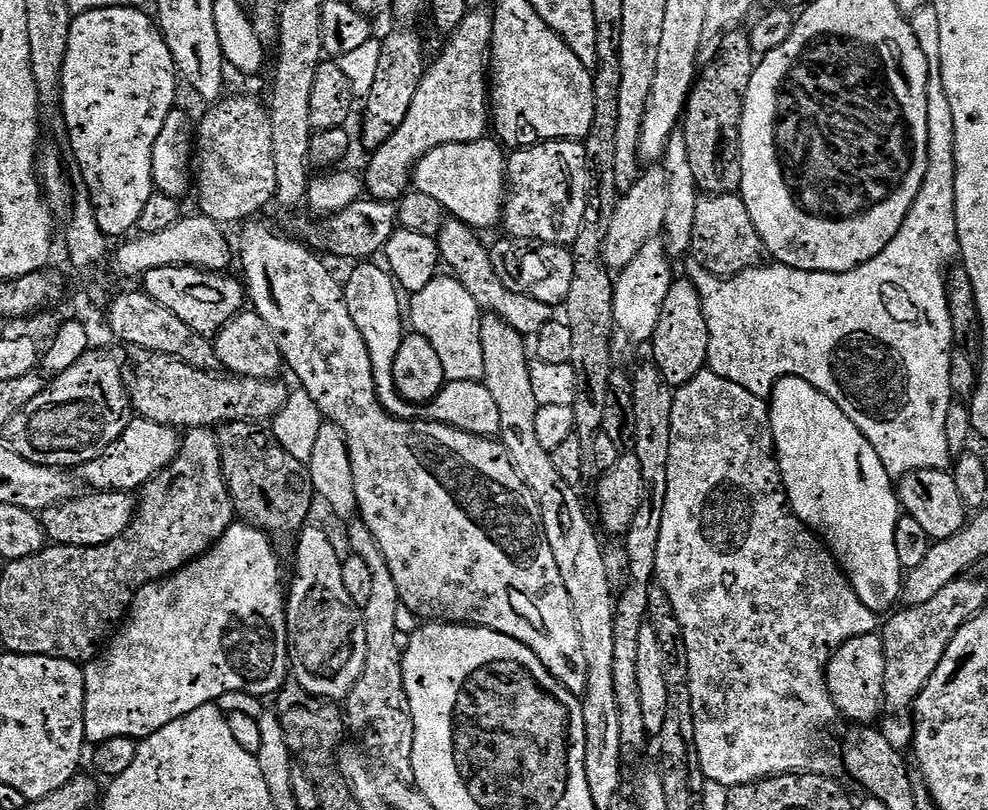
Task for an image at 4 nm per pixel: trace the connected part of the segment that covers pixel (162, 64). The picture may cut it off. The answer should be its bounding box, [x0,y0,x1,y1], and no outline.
[58,8,178,238]

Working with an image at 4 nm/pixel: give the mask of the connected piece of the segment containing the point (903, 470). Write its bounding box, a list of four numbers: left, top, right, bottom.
[687,66,960,478]

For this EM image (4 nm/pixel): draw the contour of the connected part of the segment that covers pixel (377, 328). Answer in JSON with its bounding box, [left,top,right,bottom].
[344,262,436,421]

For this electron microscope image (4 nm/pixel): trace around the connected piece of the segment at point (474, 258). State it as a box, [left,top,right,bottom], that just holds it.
[436,218,555,338]

